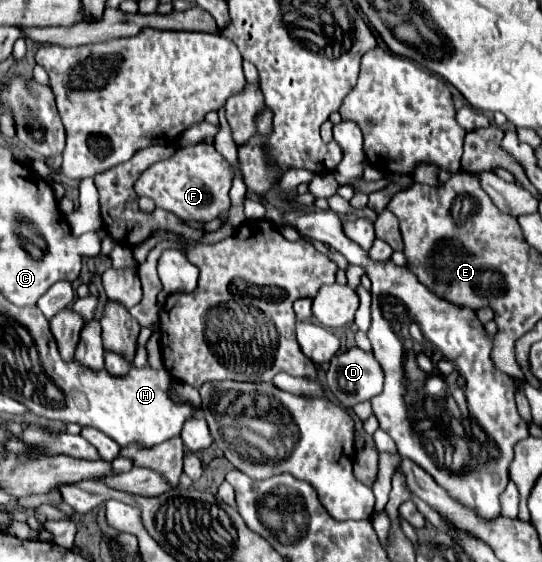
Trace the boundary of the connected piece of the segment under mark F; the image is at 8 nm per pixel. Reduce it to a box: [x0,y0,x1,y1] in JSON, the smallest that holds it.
[135,142,231,222]

